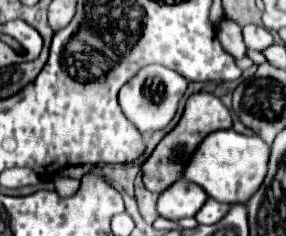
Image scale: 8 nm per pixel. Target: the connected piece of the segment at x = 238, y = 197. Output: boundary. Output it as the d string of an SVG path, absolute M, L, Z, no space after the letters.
M218 130L206 136L206 140L202 140L202 144L196 148L182 178L202 186L214 200L226 204L246 204L246 200L250 200L266 176L268 156L270 146L266 146L266 142L258 136L242 136L234 130Z

